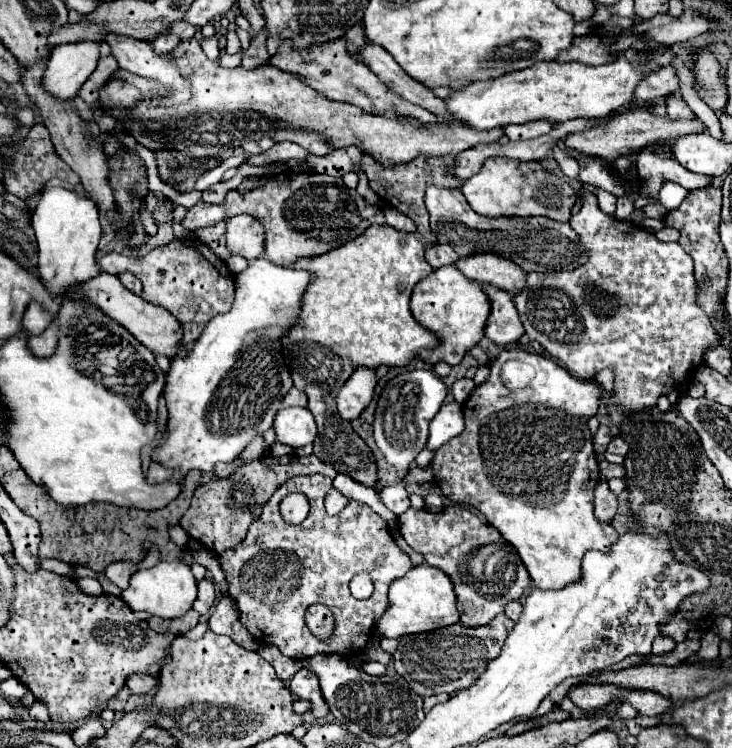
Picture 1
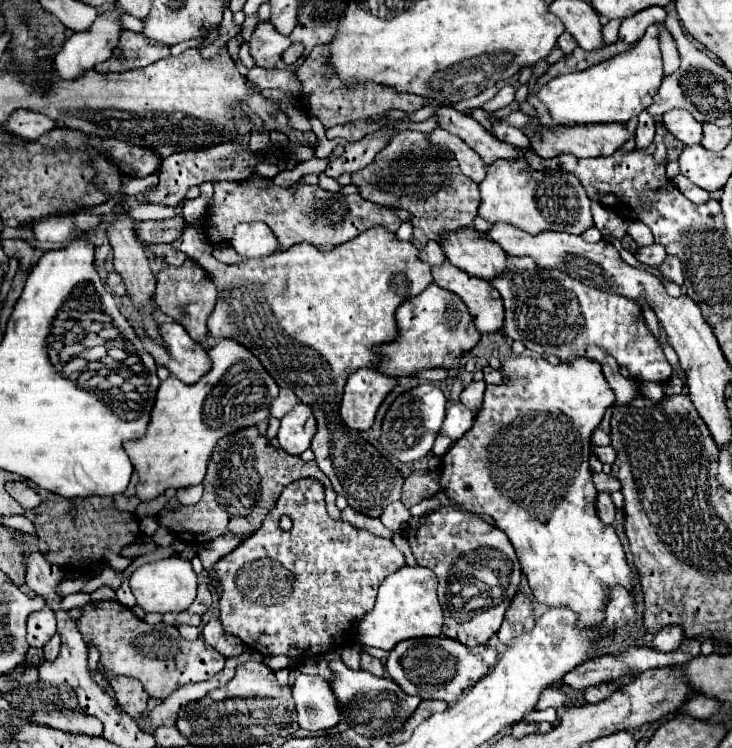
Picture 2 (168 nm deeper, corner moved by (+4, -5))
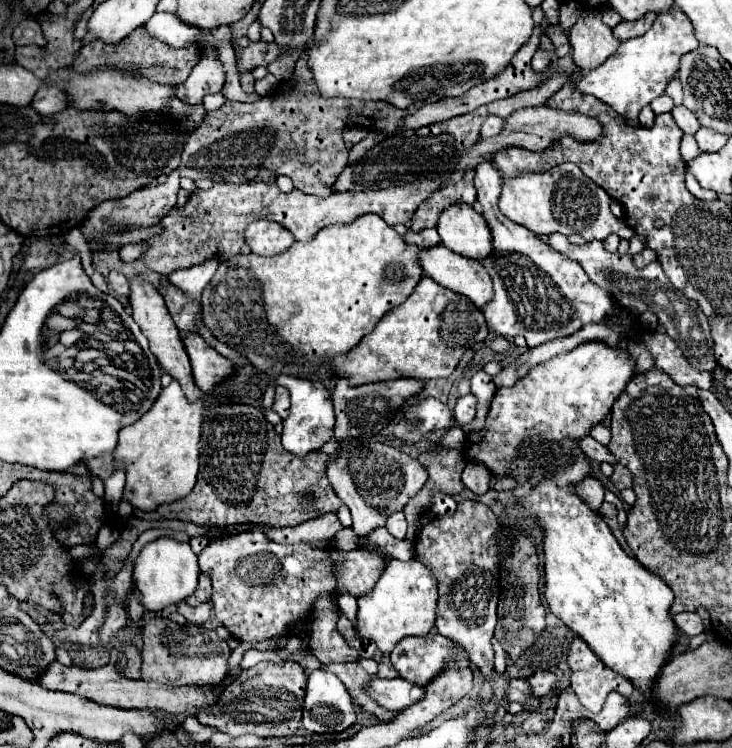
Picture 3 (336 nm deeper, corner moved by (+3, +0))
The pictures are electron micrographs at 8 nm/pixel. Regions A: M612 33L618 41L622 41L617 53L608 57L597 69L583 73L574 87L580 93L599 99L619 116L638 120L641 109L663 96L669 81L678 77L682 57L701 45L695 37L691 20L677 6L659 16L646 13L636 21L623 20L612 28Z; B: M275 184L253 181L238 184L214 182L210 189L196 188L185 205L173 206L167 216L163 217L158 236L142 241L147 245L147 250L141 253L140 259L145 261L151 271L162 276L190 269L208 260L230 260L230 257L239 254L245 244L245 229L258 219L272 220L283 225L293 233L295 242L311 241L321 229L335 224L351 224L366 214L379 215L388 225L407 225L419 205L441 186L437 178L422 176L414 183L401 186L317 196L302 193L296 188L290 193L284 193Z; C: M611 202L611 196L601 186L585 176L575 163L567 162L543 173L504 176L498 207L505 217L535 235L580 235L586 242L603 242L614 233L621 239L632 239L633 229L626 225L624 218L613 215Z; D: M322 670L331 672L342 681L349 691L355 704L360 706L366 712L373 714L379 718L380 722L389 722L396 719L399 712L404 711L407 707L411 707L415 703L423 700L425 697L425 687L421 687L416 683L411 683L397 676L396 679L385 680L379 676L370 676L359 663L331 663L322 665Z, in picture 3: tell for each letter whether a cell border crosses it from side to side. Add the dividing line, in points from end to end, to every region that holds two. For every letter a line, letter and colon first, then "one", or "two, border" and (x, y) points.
A: two, border (657, 16), (645, 32), (639, 36), (622, 41)
B: one
C: one
D: two, border (371, 677), (365, 686), (367, 693), (388, 710), (398, 712)

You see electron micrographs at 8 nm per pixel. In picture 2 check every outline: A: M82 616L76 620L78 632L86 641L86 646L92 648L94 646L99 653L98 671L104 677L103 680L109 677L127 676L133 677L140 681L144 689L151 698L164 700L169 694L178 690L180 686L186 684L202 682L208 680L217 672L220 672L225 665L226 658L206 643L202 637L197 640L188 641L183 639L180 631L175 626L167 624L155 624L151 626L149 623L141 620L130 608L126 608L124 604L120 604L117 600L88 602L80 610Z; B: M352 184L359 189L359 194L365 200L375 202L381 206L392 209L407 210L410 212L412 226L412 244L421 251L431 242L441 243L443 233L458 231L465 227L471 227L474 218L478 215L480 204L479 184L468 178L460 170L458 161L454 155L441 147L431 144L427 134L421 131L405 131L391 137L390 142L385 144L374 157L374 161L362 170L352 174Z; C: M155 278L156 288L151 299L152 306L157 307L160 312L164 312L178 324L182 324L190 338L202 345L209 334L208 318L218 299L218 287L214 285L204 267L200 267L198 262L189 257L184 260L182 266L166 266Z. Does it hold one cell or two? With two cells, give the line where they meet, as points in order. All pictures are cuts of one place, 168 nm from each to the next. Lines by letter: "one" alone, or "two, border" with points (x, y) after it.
A: one
B: one
C: one

